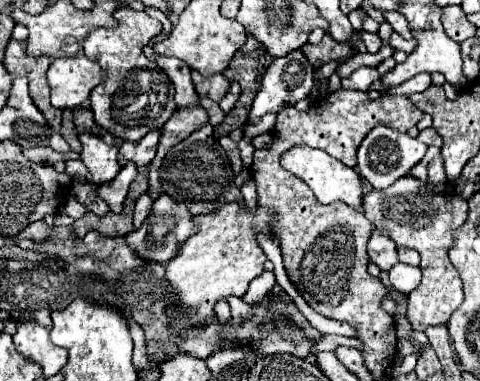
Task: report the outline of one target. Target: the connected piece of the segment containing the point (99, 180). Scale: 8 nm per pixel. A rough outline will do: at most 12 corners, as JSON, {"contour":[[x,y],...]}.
{"contour":[[87,132],[81,160],[97,186],[121,170],[117,146]]}

